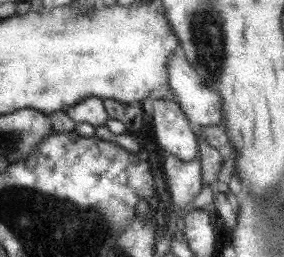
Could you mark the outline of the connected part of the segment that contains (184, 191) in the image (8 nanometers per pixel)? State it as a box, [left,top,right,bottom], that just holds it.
[165,152,203,216]

